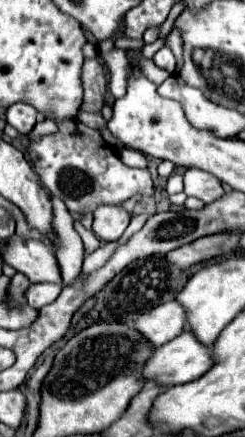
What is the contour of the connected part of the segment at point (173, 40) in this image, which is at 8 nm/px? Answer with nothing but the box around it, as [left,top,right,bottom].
[167,29,183,75]

